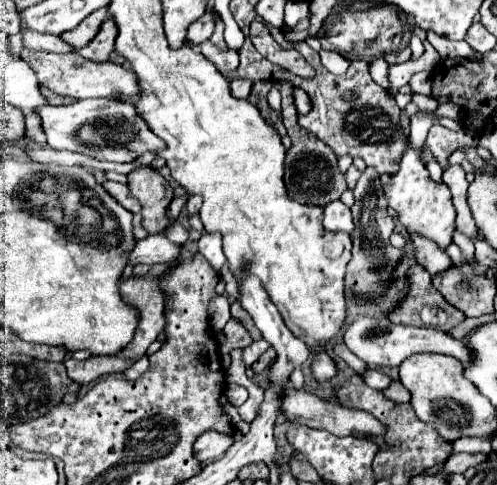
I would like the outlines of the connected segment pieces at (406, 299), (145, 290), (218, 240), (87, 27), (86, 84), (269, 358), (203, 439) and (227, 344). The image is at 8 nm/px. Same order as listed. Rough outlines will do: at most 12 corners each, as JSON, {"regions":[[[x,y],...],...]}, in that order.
{"regions":[[[412,265],[408,289],[388,319],[426,327],[420,311],[436,305],[446,313],[440,331],[450,331],[466,317],[430,283],[430,275]],[[128,277],[122,297],[138,307],[140,325],[118,357],[144,357],[164,331],[158,279]],[[204,233],[198,247],[212,269],[226,261],[220,233]],[[98,9],[84,19],[64,41],[74,49],[86,47],[106,17],[106,9]],[[24,51],[58,95],[138,97],[132,69],[80,53]],[[268,349],[254,365],[254,373],[262,373],[276,359]],[[202,433],[194,443],[198,461],[218,459],[234,443],[232,435]],[[234,319],[222,329],[226,341],[220,343],[222,355],[232,349],[248,347],[252,337]]]}

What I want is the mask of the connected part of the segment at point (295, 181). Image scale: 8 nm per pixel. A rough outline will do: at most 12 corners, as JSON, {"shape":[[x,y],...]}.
{"shape":[[276,83],[292,139],[290,199],[326,207],[348,189],[338,157],[298,125],[294,85]]}

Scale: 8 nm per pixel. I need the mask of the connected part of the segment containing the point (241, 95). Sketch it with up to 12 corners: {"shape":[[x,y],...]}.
{"shape":[[234,79],[230,83],[232,95],[246,99],[252,81]]}

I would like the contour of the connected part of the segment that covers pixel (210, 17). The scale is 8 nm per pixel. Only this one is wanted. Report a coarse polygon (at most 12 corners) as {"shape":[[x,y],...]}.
{"shape":[[204,13],[188,27],[188,41],[210,39],[218,13]]}

